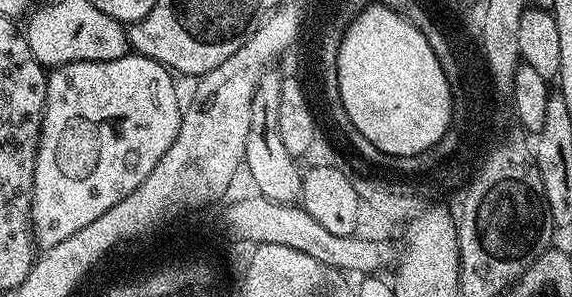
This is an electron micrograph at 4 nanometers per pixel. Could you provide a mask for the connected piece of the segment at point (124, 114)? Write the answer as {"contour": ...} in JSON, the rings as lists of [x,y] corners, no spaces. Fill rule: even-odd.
{"contour":[[[128,55],[121,59],[109,59],[108,61],[78,61],[52,68],[47,73],[43,122],[39,128],[39,146],[37,147],[37,159],[33,171],[33,191],[31,192],[31,227],[36,242],[44,250],[61,243],[61,239],[69,239],[69,235],[81,231],[81,227],[89,227],[89,223],[93,223],[93,219],[98,219],[101,215],[105,215],[105,211],[109,211],[109,207],[121,203],[121,199],[125,199],[125,195],[133,192],[146,179],[149,171],[153,171],[153,167],[157,167],[157,159],[161,159],[161,155],[165,155],[165,151],[169,151],[173,139],[177,139],[177,131],[183,118],[183,109],[181,101],[179,105],[179,93],[175,90],[174,79],[176,80],[172,70],[165,68],[160,61],[138,55]]]}

